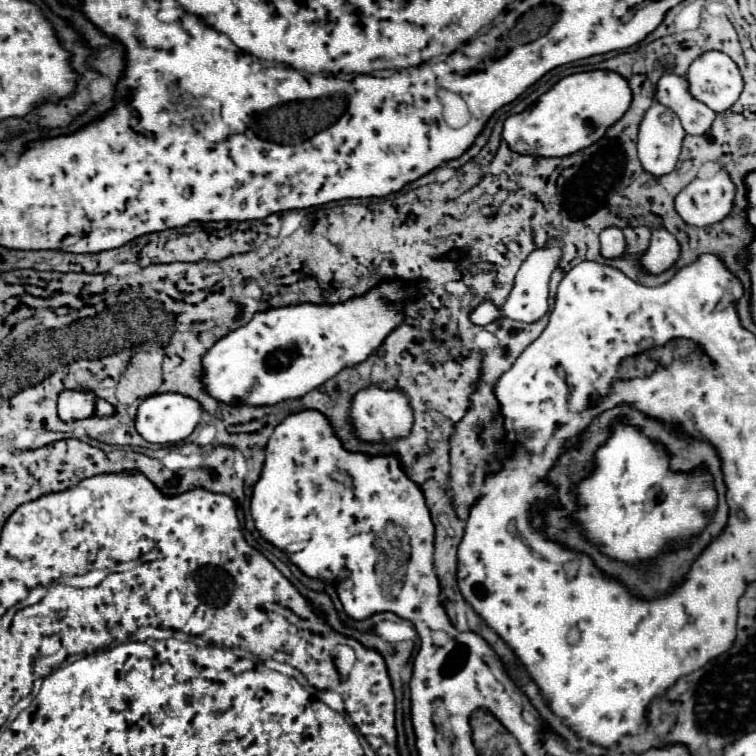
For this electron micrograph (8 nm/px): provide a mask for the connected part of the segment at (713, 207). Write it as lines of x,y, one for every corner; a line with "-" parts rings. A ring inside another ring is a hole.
719,170
713,178
695,178
675,198
679,216
691,226
711,226
731,214
735,200
735,184
727,170

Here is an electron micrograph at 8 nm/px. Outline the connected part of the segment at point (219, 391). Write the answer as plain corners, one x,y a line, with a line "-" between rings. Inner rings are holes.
383,282
377,288
371,288
365,296
351,298
345,304
335,306
315,306
315,304
299,304
285,308
271,308
267,312
257,312
253,320
219,342
201,358
203,364
203,390
217,402
223,404
249,404
249,406
273,406
283,400
295,400
303,394
315,390
329,378
333,378
339,370
347,366
355,366
371,352
375,352
387,334
403,322
403,302
417,296
417,290
405,282

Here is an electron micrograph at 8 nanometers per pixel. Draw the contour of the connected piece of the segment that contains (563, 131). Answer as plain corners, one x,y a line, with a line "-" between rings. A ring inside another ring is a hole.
593,70
565,76
539,102
515,116
509,116
503,124
501,138
509,150
529,156
569,156
591,144
595,144
609,126
613,126
631,104
631,88
627,80
615,72

